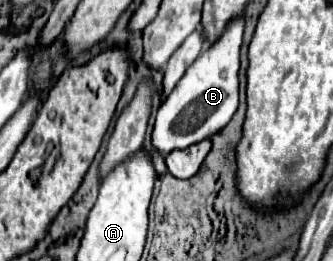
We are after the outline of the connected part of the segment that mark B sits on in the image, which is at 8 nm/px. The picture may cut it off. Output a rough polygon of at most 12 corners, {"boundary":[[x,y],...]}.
{"boundary":[[243,18],[161,104],[167,156],[227,126],[239,104]]}

